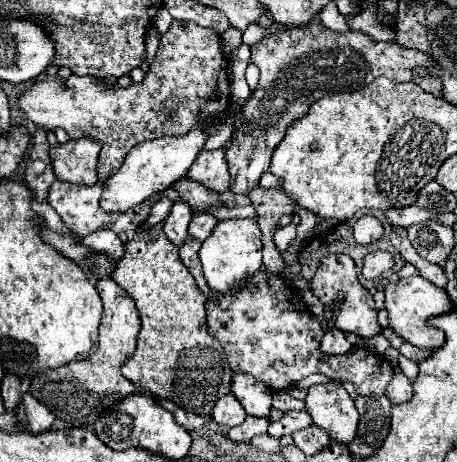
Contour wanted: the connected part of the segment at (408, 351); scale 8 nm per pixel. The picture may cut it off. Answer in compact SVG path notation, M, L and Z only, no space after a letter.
M403 342L403 346L399 348L399 352L401 352L405 358L413 360L413 362L423 362L423 360L431 354L431 350L427 350L427 348L417 348L417 346L409 344L409 342Z

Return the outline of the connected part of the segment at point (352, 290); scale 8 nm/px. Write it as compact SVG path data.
M331 254L325 256L311 280L311 292L321 300L323 306L329 308L331 314L335 314L335 326L343 332L355 332L361 338L371 338L381 332L381 326L377 322L377 308L371 298L371 294L359 284L355 262L345 254Z

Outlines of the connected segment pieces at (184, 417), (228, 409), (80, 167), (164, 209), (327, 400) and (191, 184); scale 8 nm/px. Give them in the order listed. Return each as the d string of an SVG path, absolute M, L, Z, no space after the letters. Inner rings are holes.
M159 400L159 404L163 404L163 406L173 414L175 422L177 422L179 426L183 426L185 430L197 430L197 428L201 428L201 426L205 426L205 424L211 422L211 416L197 416L197 414L191 414L191 412L187 412L187 410L175 406L173 402Z
M227 394L227 396L221 396L215 402L215 408L213 408L211 416L217 424L233 428L233 426L239 426L245 420L247 412L243 410L243 406L239 404L239 400L233 394Z
M91 138L69 140L65 144L59 144L57 148L51 148L55 176L71 184L93 186L97 182L95 164L99 150L101 142Z
M161 196L161 200L151 208L151 214L149 214L147 222L145 222L145 228L157 224L159 220L165 220L167 214L171 212L171 206L173 206L173 202L171 202L167 196Z
M341 382L311 386L307 390L305 408L311 414L313 422L327 430L333 440L347 444L355 438L359 412Z
M177 180L173 188L179 192L179 196L191 206L191 208L201 208L201 206L221 206L219 194L211 192L209 188L197 184L195 180Z

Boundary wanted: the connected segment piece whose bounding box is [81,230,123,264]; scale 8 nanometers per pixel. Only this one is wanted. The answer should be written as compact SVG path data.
M97 230L97 232L81 238L81 244L85 244L93 252L107 254L109 260L113 260L113 264L117 264L123 256L123 242L111 230Z

